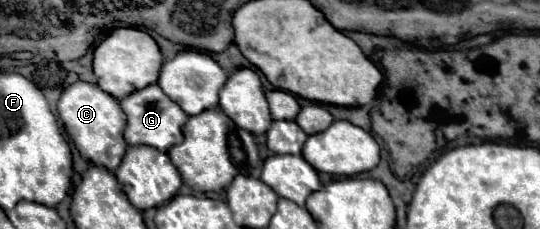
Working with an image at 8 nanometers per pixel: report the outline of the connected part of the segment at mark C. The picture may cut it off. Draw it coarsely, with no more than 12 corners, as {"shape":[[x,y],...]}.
{"shape":[[97,84],[63,90],[57,112],[83,158],[111,172],[127,144],[119,102]]}

